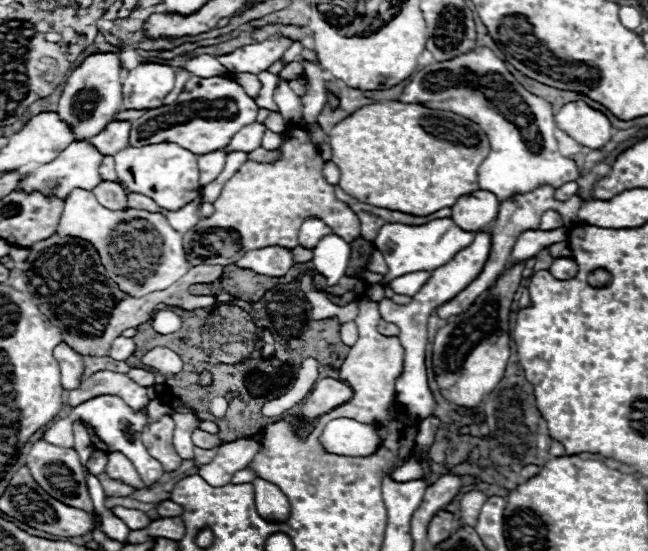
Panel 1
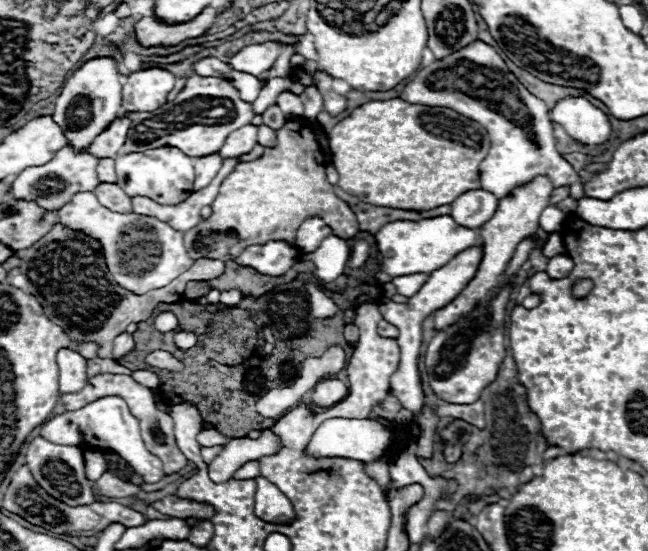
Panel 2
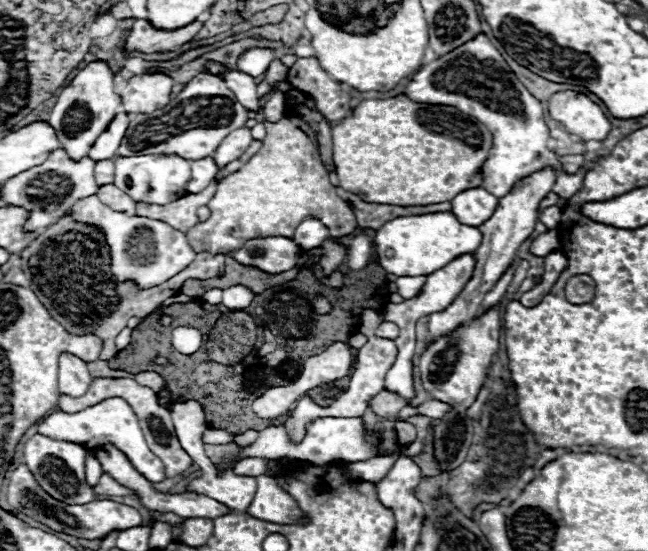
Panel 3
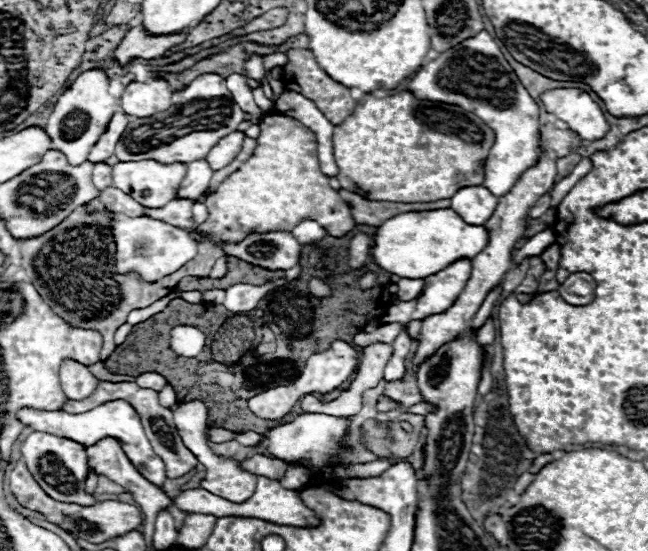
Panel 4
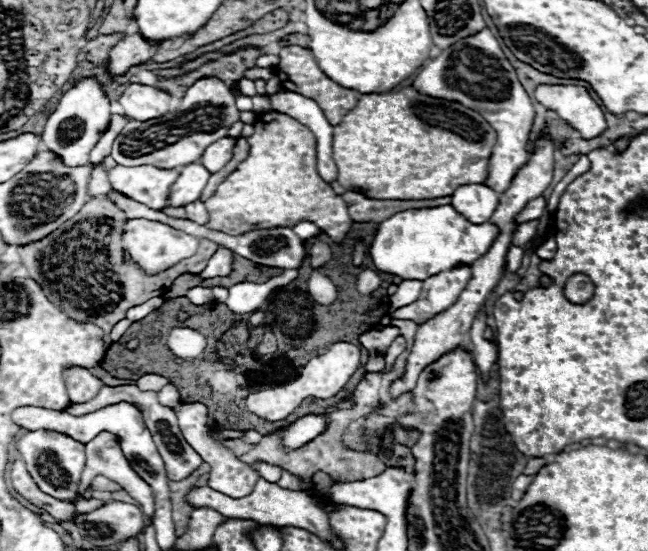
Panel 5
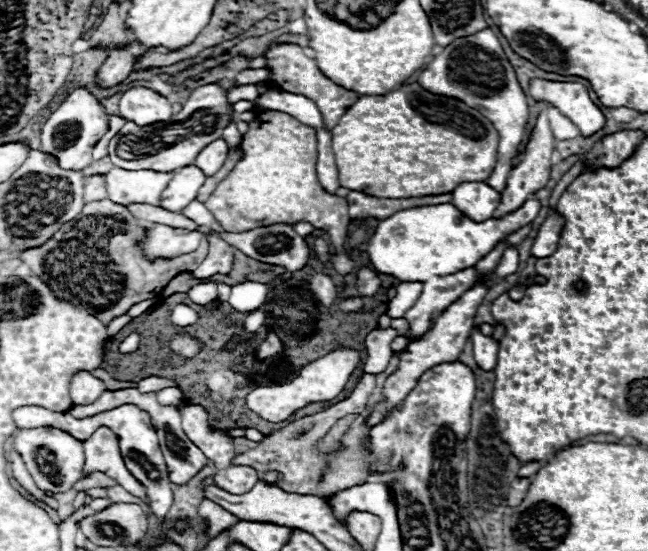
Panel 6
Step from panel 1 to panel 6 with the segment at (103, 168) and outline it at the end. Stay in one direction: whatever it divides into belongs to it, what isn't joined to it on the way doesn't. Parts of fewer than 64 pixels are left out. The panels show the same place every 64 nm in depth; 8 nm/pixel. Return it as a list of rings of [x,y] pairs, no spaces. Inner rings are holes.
[[[94,174],[94,176],[86,178],[86,184],[84,184],[84,200],[86,202],[94,202],[94,200],[104,200],[104,198],[108,198],[104,174]]]

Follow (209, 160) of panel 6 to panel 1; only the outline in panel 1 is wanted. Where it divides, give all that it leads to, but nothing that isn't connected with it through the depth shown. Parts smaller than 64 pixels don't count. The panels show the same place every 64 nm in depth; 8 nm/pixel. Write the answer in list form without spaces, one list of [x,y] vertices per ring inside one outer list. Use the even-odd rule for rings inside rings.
[[[254,122],[254,124],[242,128],[232,138],[232,142],[226,146],[226,150],[246,150],[246,152],[252,152],[252,150],[262,146],[264,132],[266,132],[266,126],[262,122]]]

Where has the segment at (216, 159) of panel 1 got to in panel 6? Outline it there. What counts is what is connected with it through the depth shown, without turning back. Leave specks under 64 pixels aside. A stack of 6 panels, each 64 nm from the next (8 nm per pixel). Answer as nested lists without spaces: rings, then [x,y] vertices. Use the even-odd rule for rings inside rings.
[[[190,164],[186,168],[180,168],[178,172],[174,172],[174,178],[168,182],[166,190],[162,192],[160,206],[170,212],[180,212],[192,200],[196,200],[196,194],[204,184],[204,180],[206,180],[206,174],[202,174],[198,166]]]

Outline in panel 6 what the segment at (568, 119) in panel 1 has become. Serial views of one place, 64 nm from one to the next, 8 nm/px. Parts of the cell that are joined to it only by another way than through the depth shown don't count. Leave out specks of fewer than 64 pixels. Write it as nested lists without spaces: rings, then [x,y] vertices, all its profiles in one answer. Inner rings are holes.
[[[532,80],[530,96],[538,102],[548,102],[556,106],[568,120],[576,124],[582,136],[592,136],[604,128],[606,118],[598,106],[588,96],[588,90],[574,82],[550,82]]]

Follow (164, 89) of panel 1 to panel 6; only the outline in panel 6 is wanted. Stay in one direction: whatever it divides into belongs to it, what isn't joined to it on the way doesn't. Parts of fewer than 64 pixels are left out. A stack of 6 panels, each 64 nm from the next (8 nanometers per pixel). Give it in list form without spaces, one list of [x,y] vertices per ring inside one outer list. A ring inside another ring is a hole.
[[[134,86],[126,90],[120,98],[120,116],[128,122],[136,122],[138,126],[168,122],[172,116],[170,106],[172,104],[166,96],[144,86]]]

